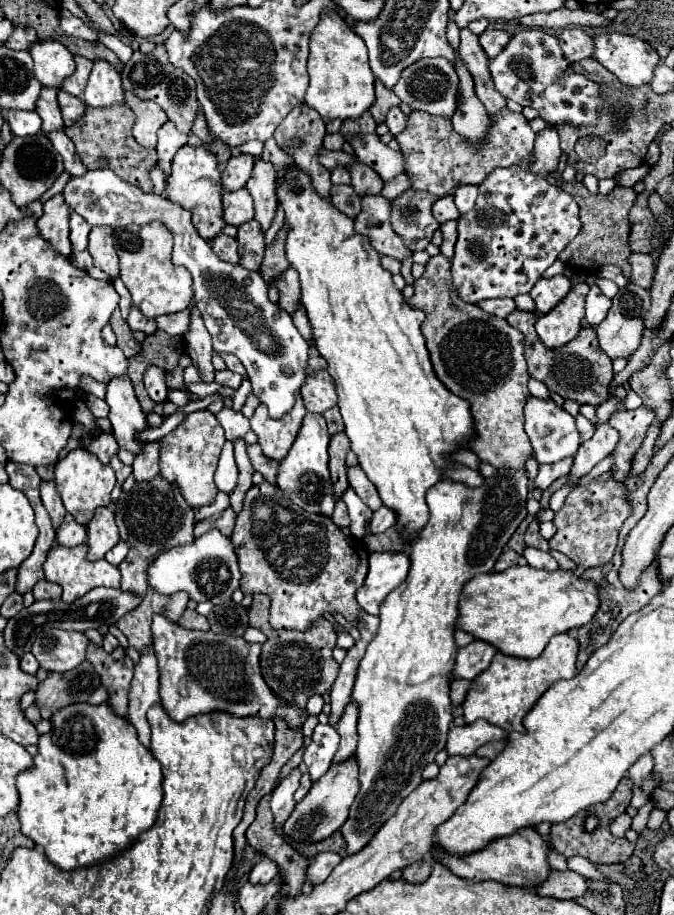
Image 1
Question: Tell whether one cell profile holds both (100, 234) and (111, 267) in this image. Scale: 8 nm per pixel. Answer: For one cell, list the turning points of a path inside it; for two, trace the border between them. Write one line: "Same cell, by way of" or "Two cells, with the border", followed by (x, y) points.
Same cell, by way of (99, 254)

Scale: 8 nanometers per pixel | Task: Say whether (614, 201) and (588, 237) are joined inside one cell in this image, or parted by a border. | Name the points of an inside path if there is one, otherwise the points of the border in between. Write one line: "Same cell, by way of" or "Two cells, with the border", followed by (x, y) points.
Same cell, by way of (599, 217)

